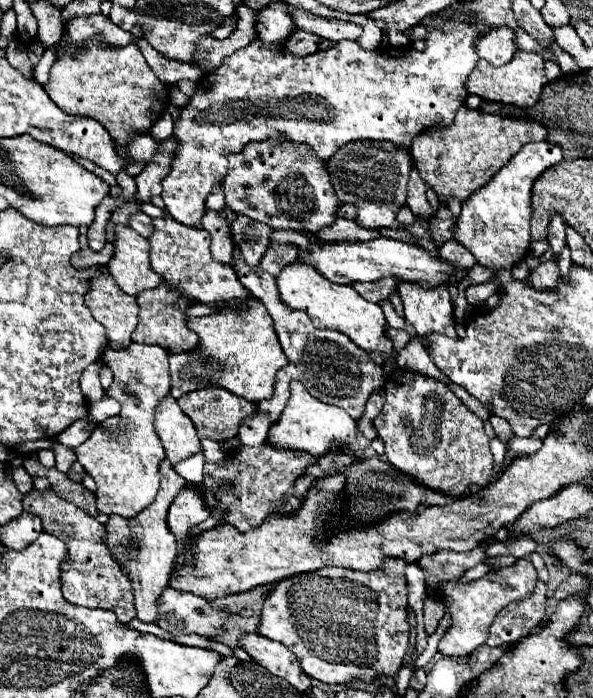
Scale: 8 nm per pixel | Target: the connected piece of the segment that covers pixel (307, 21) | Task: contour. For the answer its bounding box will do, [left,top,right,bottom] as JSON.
[292,9,362,41]

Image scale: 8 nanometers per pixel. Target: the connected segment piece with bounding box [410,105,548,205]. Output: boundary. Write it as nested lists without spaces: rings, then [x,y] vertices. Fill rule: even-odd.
[[[462,105],[456,113],[452,127],[442,127],[440,131],[424,131],[424,135],[416,135],[410,145],[410,155],[420,177],[428,187],[434,189],[442,205],[446,205],[452,197],[464,203],[474,191],[488,183],[520,151],[522,145],[532,141],[544,141],[546,137],[546,127],[536,121],[490,115],[480,109],[468,109],[466,105]]]

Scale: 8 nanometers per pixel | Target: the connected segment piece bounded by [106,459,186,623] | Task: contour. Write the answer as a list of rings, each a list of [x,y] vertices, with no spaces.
[[[168,459],[160,463],[160,491],[150,507],[140,511],[134,519],[120,519],[114,517],[106,523],[106,543],[108,549],[116,555],[118,563],[128,571],[134,587],[134,605],[136,617],[142,623],[156,623],[158,621],[158,599],[162,591],[168,587],[168,575],[176,563],[176,539],[166,525],[166,515],[172,499],[184,489],[186,481],[176,473]]]

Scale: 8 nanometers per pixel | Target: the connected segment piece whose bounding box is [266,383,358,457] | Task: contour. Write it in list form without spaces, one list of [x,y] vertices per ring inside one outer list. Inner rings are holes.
[[[290,383],[290,399],[286,409],[282,411],[280,419],[270,427],[266,443],[278,449],[292,449],[292,451],[308,451],[310,455],[326,455],[330,453],[332,441],[338,441],[340,447],[354,441],[358,429],[356,421],[344,413],[340,407],[324,405],[318,399],[314,399],[308,391],[304,391],[302,383]]]

